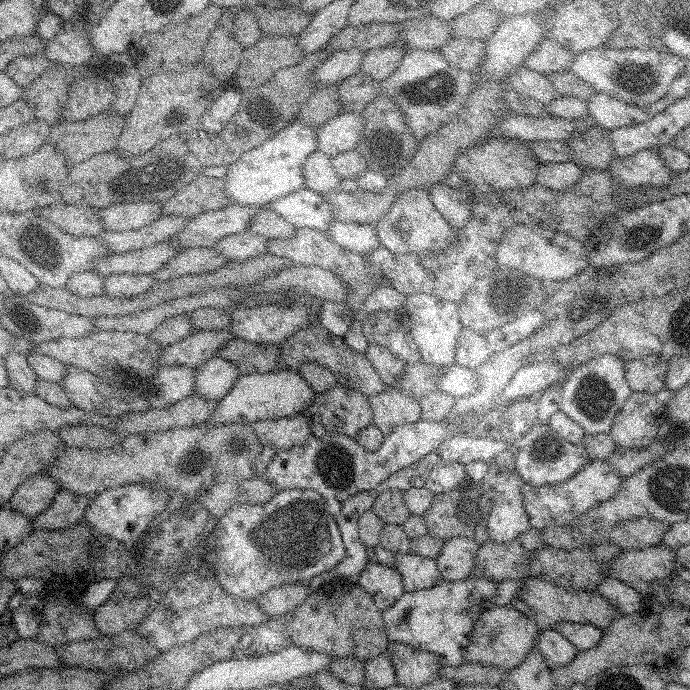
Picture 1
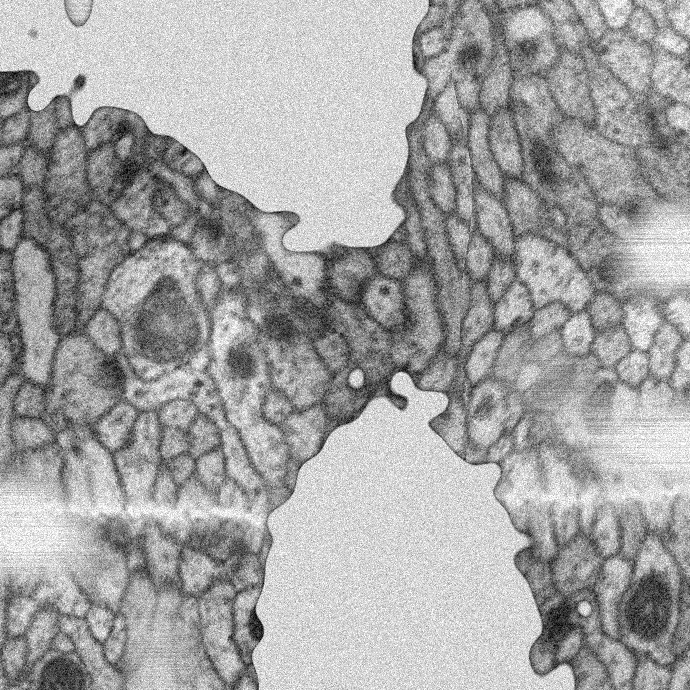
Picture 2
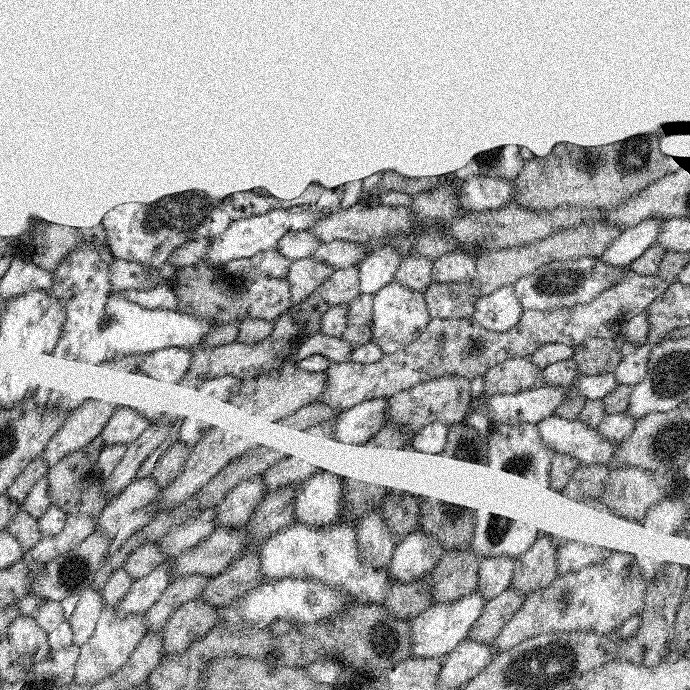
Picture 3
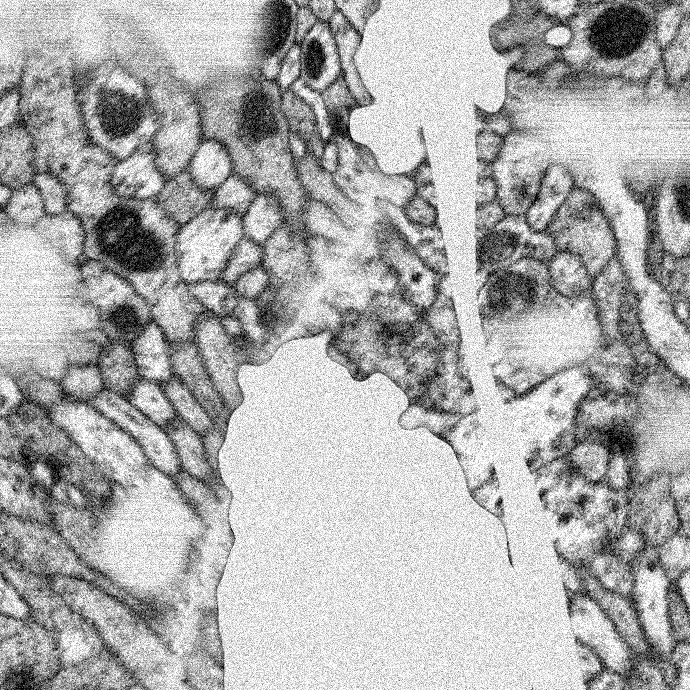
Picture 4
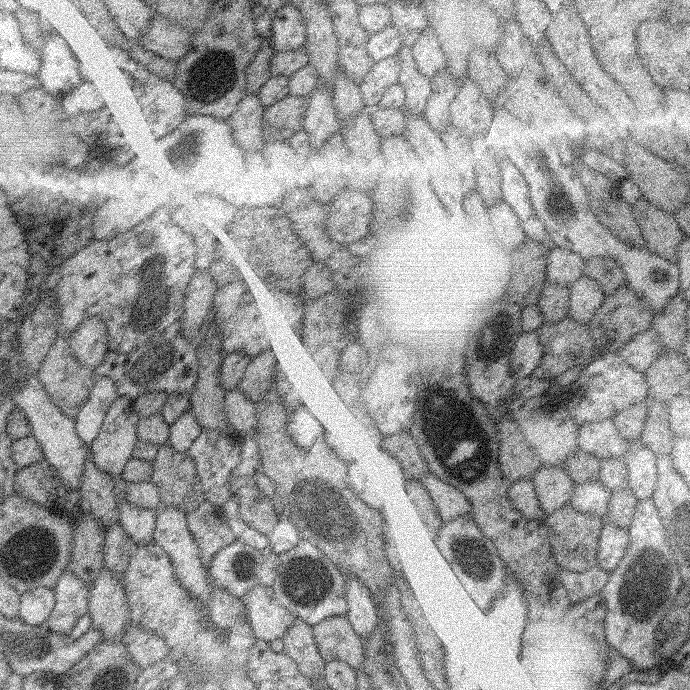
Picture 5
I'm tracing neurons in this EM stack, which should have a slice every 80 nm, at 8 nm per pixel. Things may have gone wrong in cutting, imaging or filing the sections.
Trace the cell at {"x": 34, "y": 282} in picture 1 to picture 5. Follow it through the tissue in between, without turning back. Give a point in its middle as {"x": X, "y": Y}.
{"x": 384, "y": 74}

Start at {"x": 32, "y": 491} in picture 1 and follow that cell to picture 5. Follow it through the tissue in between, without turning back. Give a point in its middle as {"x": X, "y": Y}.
{"x": 168, "y": 41}

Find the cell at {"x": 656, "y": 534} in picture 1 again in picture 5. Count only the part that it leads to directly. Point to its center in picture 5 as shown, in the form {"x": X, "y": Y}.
{"x": 146, "y": 649}

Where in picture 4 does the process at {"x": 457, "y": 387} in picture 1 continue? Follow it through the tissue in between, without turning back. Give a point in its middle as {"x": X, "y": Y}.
{"x": 262, "y": 215}

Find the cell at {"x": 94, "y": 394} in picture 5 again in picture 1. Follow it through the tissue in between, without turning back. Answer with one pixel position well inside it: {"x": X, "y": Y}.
{"x": 385, "y": 583}

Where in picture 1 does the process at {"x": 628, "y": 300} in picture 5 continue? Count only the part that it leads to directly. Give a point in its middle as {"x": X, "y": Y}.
{"x": 356, "y": 91}

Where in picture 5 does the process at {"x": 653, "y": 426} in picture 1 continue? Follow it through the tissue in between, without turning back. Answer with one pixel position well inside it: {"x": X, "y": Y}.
{"x": 269, "y": 619}

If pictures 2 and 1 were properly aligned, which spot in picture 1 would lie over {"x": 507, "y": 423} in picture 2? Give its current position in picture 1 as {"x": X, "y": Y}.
{"x": 418, "y": 201}

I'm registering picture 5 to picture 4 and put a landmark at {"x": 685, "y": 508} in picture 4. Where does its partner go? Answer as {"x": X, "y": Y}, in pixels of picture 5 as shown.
{"x": 16, "y": 110}

